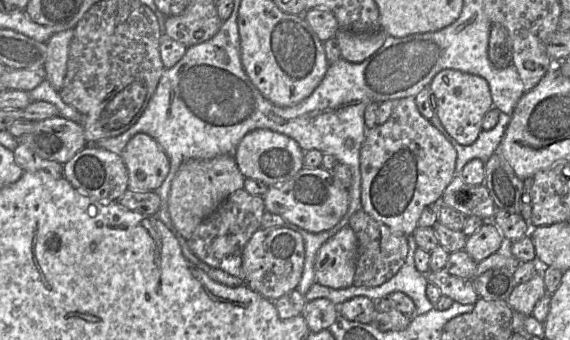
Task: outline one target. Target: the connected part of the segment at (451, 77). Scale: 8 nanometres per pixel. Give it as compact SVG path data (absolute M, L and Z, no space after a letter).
M444 69L438 72L428 85L431 94L437 98L438 116L442 125L461 145L471 145L482 130L485 114L493 107L493 100L488 82L478 75L456 69Z

